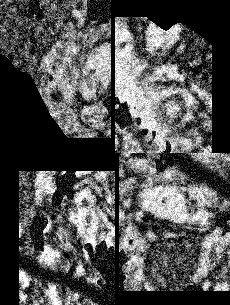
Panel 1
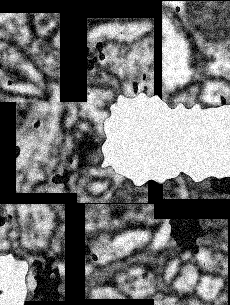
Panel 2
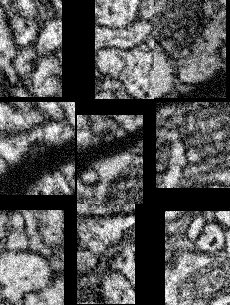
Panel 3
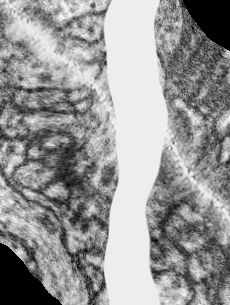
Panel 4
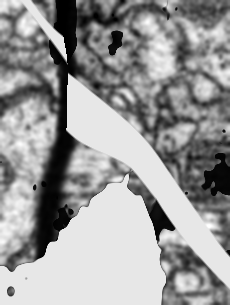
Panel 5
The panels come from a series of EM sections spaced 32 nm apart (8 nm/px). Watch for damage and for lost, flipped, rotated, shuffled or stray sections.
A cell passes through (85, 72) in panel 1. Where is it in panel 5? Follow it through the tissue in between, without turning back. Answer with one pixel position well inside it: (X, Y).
(204, 90)

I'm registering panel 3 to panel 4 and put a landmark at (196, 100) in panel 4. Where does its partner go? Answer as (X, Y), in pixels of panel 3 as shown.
(192, 138)

